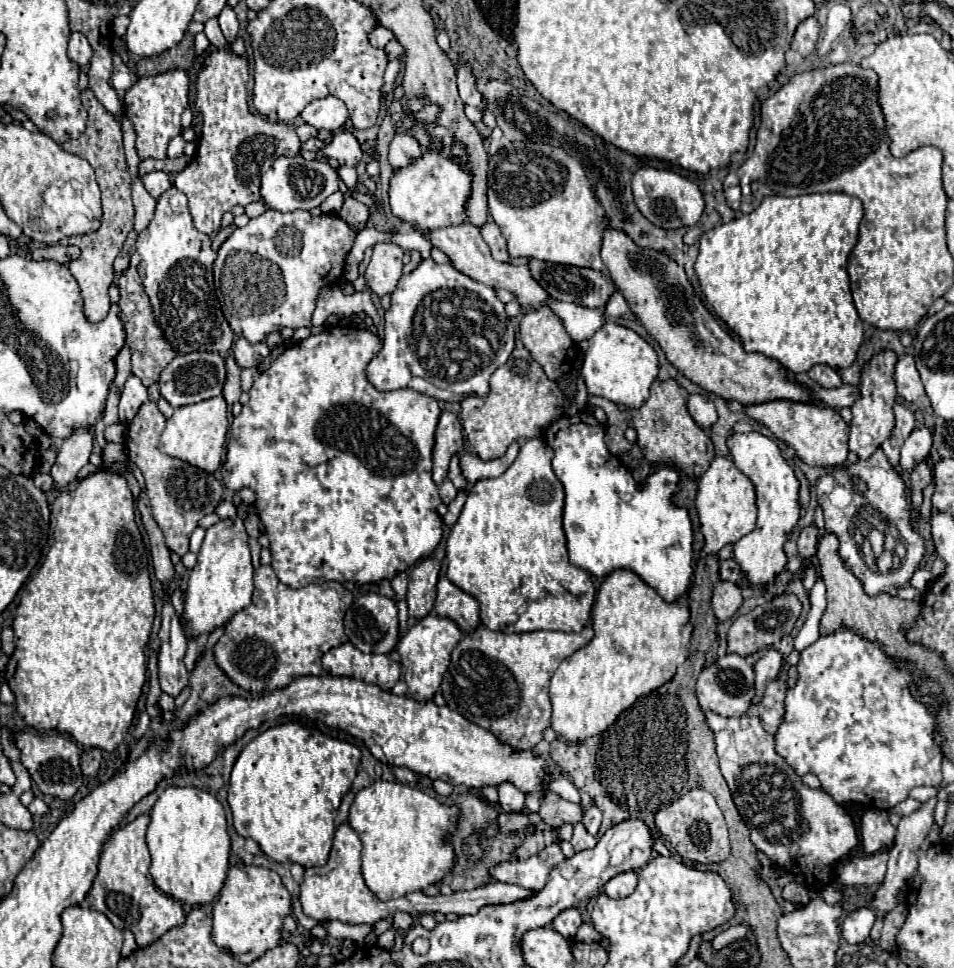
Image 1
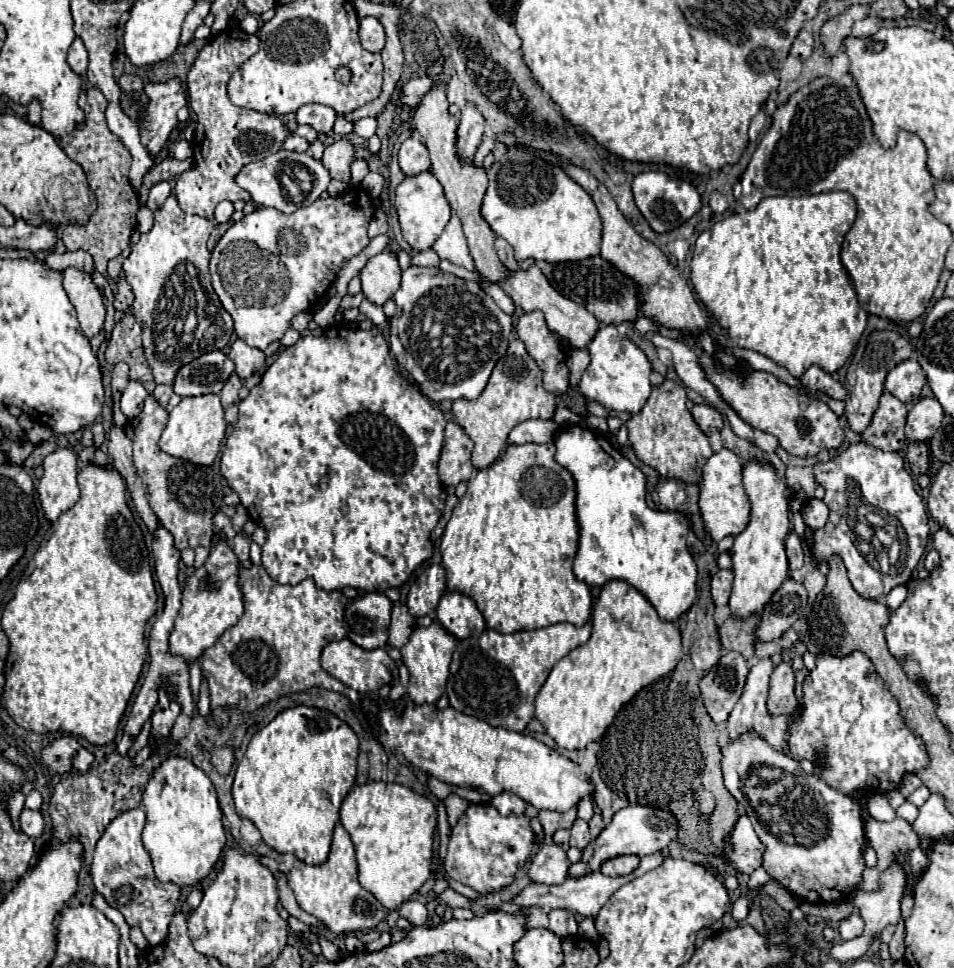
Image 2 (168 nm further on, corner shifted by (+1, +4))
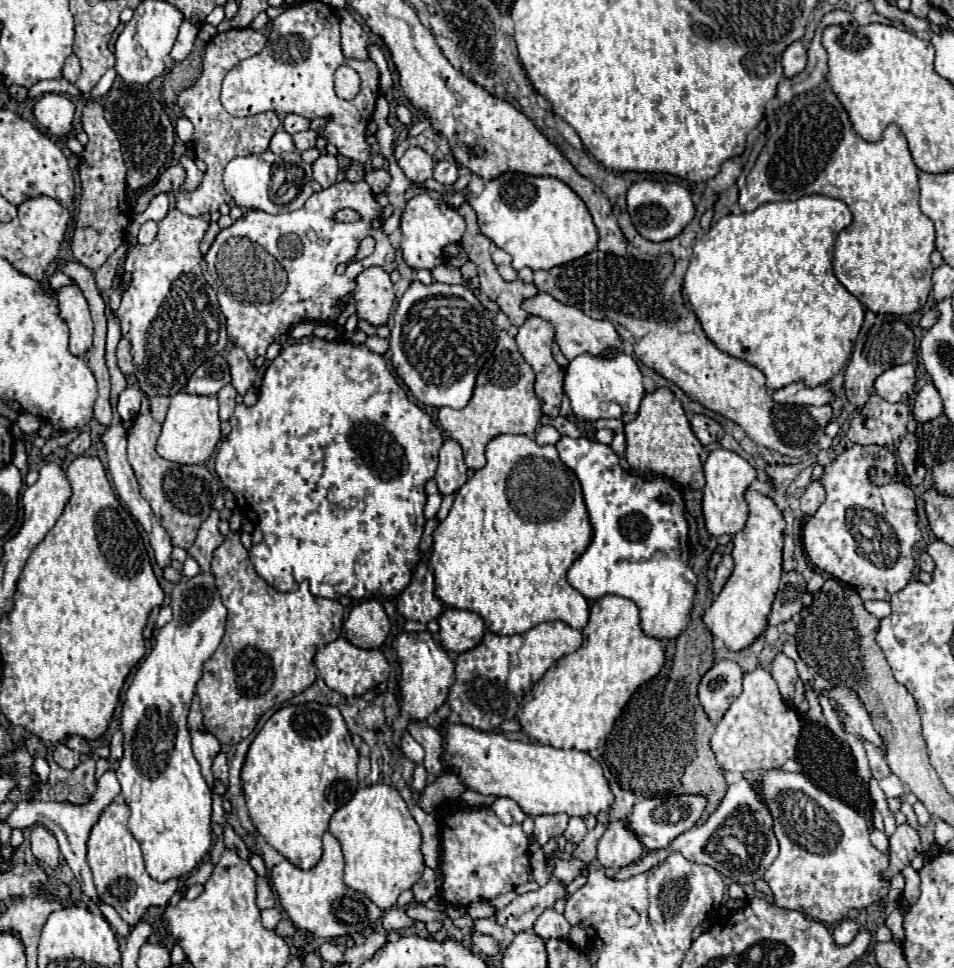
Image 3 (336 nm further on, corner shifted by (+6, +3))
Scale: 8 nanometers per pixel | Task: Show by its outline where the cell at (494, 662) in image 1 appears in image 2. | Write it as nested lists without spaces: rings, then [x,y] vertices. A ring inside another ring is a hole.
[[[557,623],[557,625],[549,625],[537,631],[523,631],[517,635],[505,635],[495,631],[495,629],[485,629],[479,637],[471,637],[471,639],[463,639],[457,643],[457,649],[453,653],[453,661],[451,661],[451,675],[449,675],[449,683],[447,683],[447,697],[449,697],[449,705],[465,715],[477,717],[493,727],[505,727],[517,733],[525,733],[527,723],[533,719],[533,699],[537,695],[537,691],[541,689],[541,685],[545,683],[551,667],[563,659],[569,651],[573,651],[575,647],[583,645],[591,635],[591,625],[583,625],[583,627],[575,627],[571,623]]]

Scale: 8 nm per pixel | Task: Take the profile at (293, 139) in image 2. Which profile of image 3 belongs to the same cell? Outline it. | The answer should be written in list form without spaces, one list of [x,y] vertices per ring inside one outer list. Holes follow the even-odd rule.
[[[280,128],[280,130],[276,130],[276,134],[272,136],[270,150],[272,150],[274,154],[282,154],[282,152],[294,152],[296,148],[294,148],[292,136]]]

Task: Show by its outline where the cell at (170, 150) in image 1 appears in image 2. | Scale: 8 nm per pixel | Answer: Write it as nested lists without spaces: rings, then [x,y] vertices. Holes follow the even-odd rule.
[[[181,139],[177,145],[175,145],[175,149],[173,149],[173,157],[175,159],[187,159],[187,157],[191,157],[193,155],[193,151],[191,151],[191,143],[187,141],[187,139]]]

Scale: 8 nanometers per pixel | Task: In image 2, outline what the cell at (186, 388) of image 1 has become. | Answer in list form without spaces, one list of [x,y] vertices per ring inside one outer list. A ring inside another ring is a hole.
[[[211,351],[201,355],[201,359],[181,367],[173,389],[181,397],[219,393],[233,371],[235,365],[223,351]]]

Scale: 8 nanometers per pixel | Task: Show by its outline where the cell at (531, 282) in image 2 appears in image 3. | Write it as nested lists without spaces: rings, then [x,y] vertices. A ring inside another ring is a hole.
[[[538,292],[534,298],[524,300],[524,310],[532,316],[548,320],[554,326],[556,342],[558,342],[562,354],[568,360],[572,360],[572,358],[576,358],[578,354],[584,354],[584,352],[600,354],[608,346],[612,346],[612,348],[616,348],[616,352],[620,352],[620,336],[608,320],[594,320],[594,318],[586,316],[584,312],[580,312],[578,308],[572,308],[568,304],[560,304],[556,298],[548,296],[548,292]]]

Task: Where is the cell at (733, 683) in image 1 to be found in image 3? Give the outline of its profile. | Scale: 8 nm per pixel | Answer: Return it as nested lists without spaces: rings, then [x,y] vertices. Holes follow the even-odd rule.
[[[734,660],[716,662],[700,680],[698,698],[716,724],[742,692],[742,668]]]

